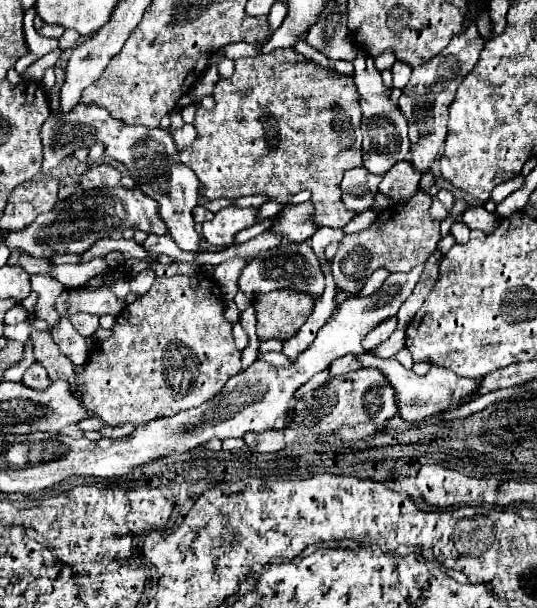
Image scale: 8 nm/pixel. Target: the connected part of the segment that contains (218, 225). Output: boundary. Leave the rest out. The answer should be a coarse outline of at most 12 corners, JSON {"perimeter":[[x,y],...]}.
{"perimeter":[[225,207],[203,223],[213,245],[231,245],[257,223],[259,209]]}

